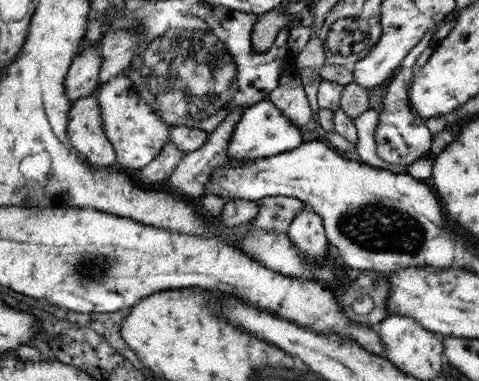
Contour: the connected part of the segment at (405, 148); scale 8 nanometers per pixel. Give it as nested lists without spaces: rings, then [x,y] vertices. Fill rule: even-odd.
[[[443,22],[433,27],[432,31],[429,31],[428,35],[425,35],[424,39],[421,40],[421,43],[409,52],[401,67],[390,78],[391,82],[388,83],[387,94],[378,110],[380,116],[375,131],[376,154],[387,163],[396,164],[401,168],[411,165],[415,160],[430,153],[432,136],[424,120],[409,105],[409,86],[411,86],[411,80],[413,80],[413,74],[415,73],[416,59],[432,43],[433,35]]]

